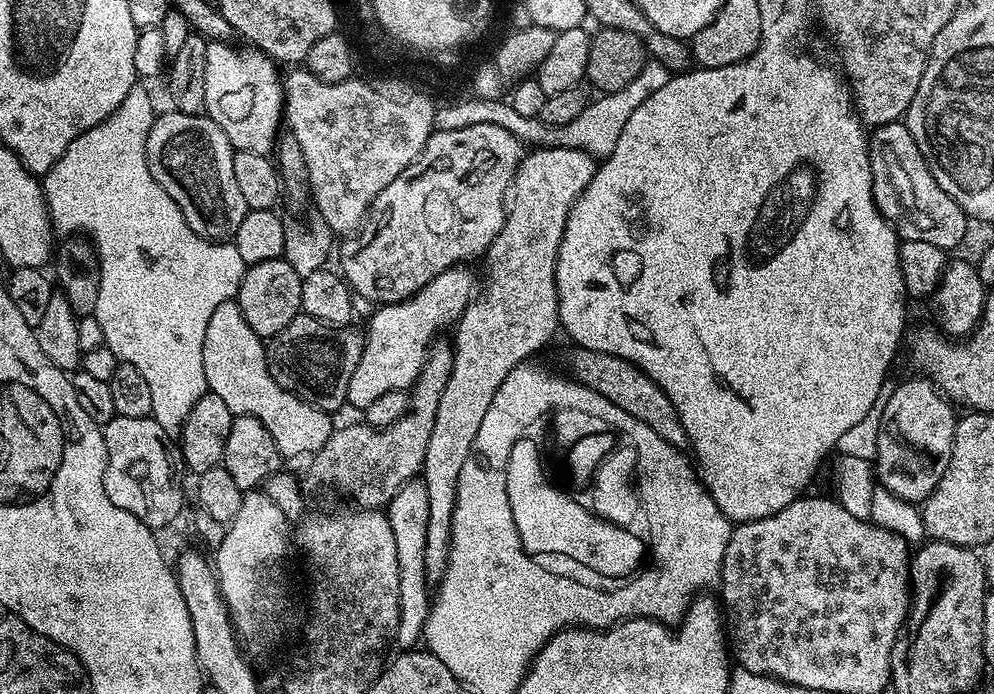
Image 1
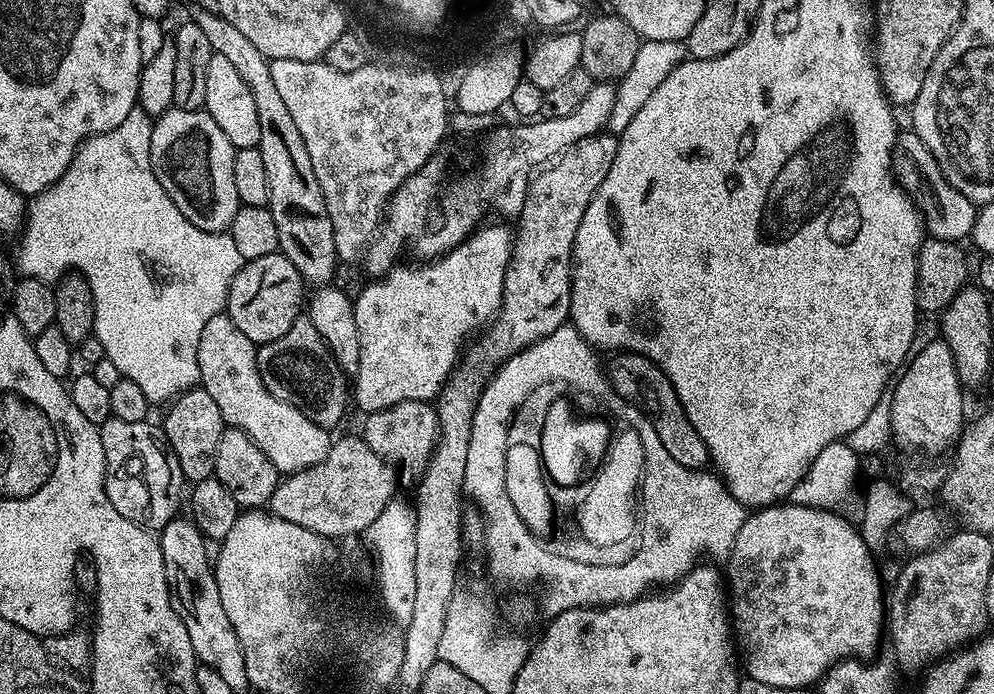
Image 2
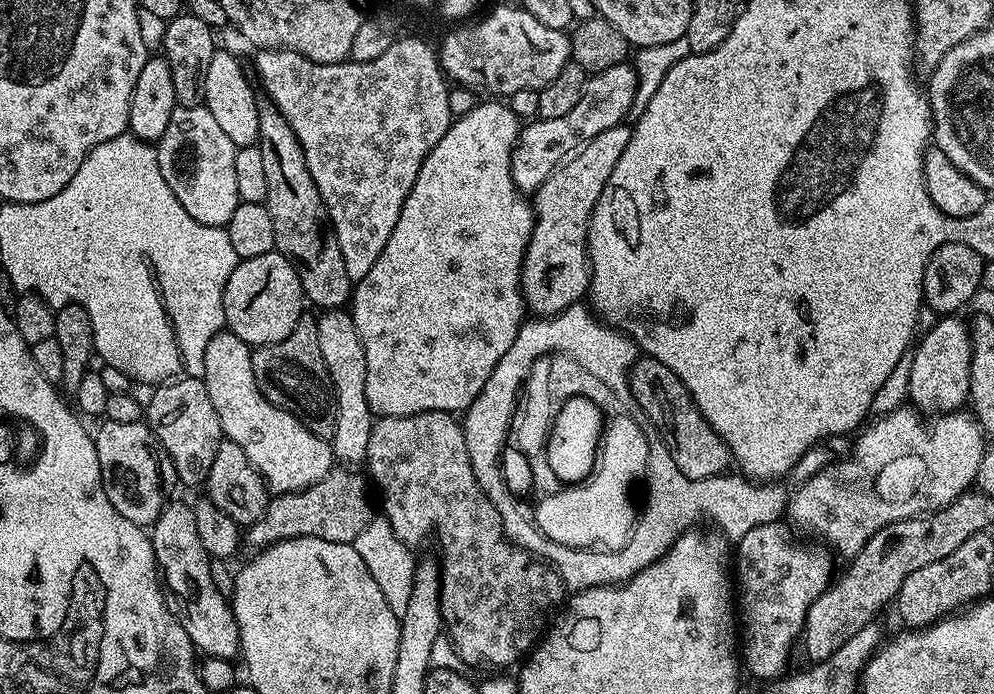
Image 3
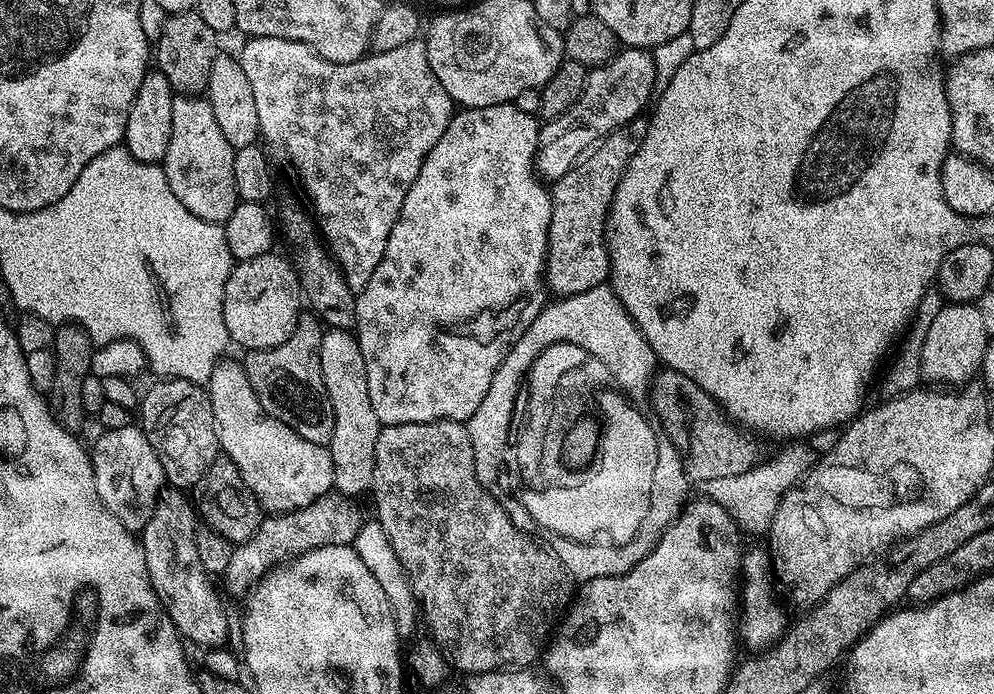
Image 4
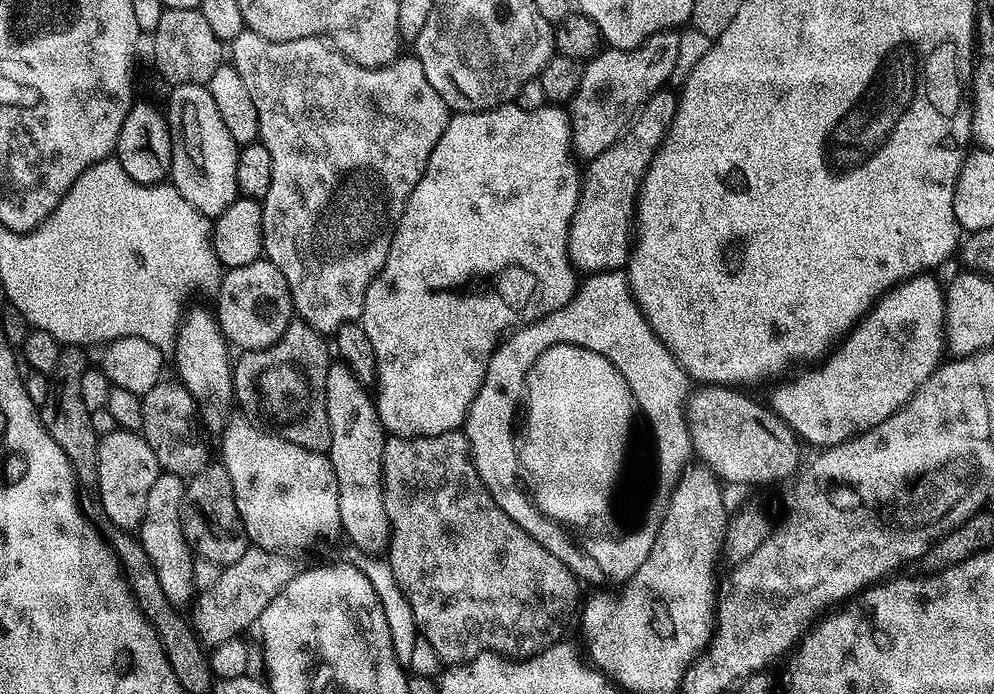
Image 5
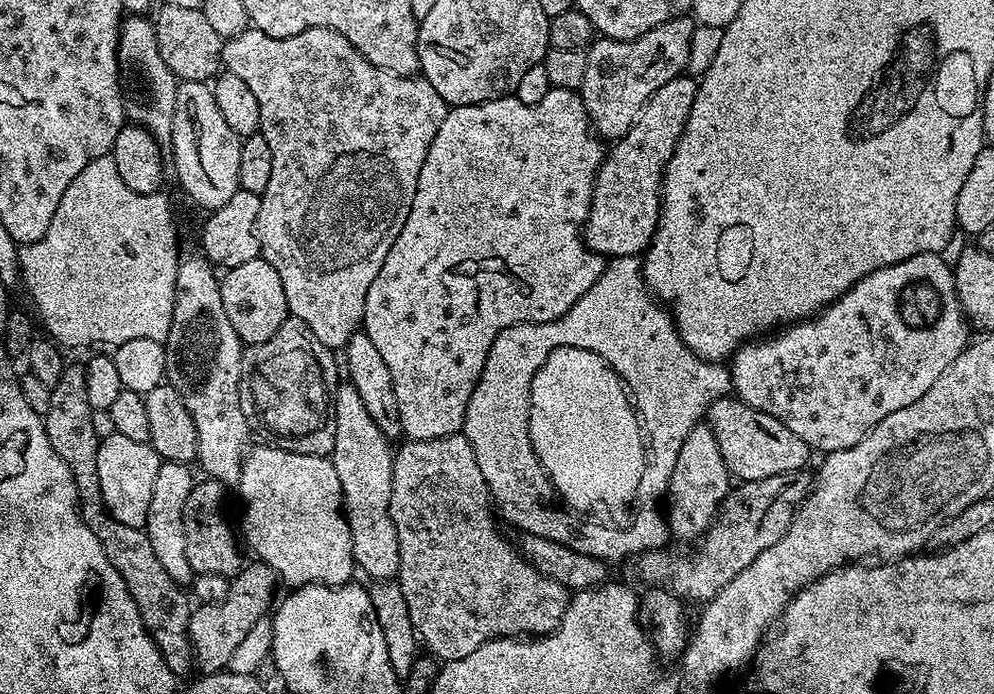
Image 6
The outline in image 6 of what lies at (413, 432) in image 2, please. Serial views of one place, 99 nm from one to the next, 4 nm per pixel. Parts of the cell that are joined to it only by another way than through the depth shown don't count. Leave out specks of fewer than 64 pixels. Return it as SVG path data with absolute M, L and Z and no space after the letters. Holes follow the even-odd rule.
M462 434L443 436L433 440L405 439L399 447L395 449L392 457L392 493L390 494L390 518L394 522L394 530L398 534L398 550L400 551L398 581L400 580L401 597L399 596L399 599L408 611L415 635L422 641L423 647L425 644L428 647L425 649L440 662L464 660L466 654L474 654L474 650L478 650L478 646L491 640L539 638L549 636L551 632L556 631L568 609L570 590L566 586L554 582L554 578L546 578L546 574L539 572L531 562L520 555L514 547L513 541L511 544L500 533L500 528L496 525L497 517L494 515L494 501L488 493L488 483L486 478L482 478L482 470L478 470L478 462L474 458L474 450L468 439Z

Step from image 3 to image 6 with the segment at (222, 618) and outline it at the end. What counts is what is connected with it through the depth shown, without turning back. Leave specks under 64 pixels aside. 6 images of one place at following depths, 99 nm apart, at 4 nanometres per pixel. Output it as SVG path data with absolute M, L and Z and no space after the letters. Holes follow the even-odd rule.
M161 463L158 478L154 478L154 494L150 494L150 510L146 531L150 538L150 546L154 546L154 555L162 562L166 574L174 578L181 586L191 585L194 573L190 561L186 558L186 530L182 522L182 510L186 498L190 498L190 490L194 483L193 469L187 464Z

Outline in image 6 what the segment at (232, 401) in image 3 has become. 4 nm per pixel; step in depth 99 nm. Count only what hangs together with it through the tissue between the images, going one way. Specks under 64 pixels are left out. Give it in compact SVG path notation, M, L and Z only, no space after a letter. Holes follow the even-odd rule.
M260 442L260 445L249 447L245 457L244 465L240 471L240 479L238 481L238 489L240 488L240 496L245 500L244 504L244 536L242 532L242 540L252 547L252 552L257 561L268 565L281 581L284 580L289 585L289 589L295 590L304 587L305 584L330 584L339 586L347 584L353 579L352 572L357 571L356 559L354 558L354 550L352 549L352 539L350 538L350 526L348 520L342 511L342 486L338 482L338 470L334 470L331 459L326 456L311 456L310 454L294 454L290 450L282 450L277 448L271 442Z

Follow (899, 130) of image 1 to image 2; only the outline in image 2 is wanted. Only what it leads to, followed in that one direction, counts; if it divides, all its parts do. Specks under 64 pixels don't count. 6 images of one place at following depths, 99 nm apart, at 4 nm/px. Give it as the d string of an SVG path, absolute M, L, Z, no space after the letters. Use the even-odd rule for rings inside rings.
M911 130L901 131L896 137L896 146L892 150L892 171L899 187L903 188L912 197L912 203L920 209L920 215L929 237L938 240L955 240L964 242L964 239L973 235L978 223L977 205L966 198L944 176L934 154L916 137Z

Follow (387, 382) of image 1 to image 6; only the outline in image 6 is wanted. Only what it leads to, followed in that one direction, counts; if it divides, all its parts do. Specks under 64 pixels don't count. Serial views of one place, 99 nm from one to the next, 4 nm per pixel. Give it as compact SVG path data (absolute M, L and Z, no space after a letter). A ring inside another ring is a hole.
M552 87L546 98L542 98L542 102L537 104L524 104L515 95L510 95L481 104L457 104L449 107L446 118L442 118L438 134L434 134L434 142L430 142L426 162L422 162L422 174L418 174L418 190L406 218L406 226L402 226L398 238L394 238L394 246L390 246L390 254L386 254L382 270L378 270L378 278L374 278L374 282L370 282L370 290L366 290L362 330L370 338L370 342L374 342L374 347L378 354L382 354L390 370L390 378L394 382L394 398L398 400L400 427L407 439L433 440L457 435L463 429L470 394L474 394L474 386L480 381L482 366L486 366L486 354L494 338L498 338L502 330L515 324L541 324L562 318L570 310L570 306L574 306L574 302L578 302L578 298L582 298L582 294L586 294L586 290L590 290L590 286L598 282L604 272L606 260L588 249L582 235L582 225L588 221L596 175L605 155L605 145L598 139L588 120L586 106L579 91Z

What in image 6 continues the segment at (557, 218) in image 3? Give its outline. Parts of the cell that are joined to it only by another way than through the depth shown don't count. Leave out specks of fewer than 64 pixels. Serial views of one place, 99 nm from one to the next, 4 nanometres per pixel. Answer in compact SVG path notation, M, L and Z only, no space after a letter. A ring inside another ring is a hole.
M681 74L670 78L666 86L658 86L658 90L654 90L654 94L649 98L647 106L640 111L640 117L636 119L634 126L630 126L626 135L621 136L607 149L604 162L596 175L588 221L582 225L584 242L591 252L611 258L613 256L640 256L647 249L660 221L664 168L674 154L676 139L684 133L690 106L694 106L696 85L697 81L693 77Z

